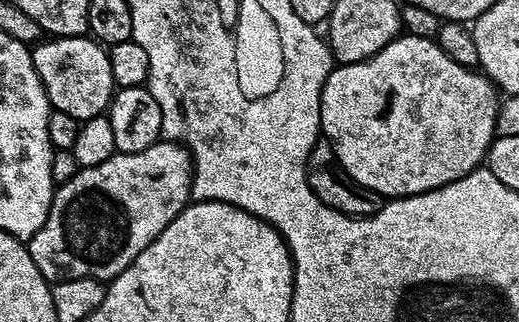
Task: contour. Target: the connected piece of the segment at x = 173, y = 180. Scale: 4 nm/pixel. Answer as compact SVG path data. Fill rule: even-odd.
M158 142L147 146L147 150L117 152L111 158L107 158L107 162L103 162L98 168L81 168L66 184L60 185L60 187L54 191L51 210L47 214L47 222L43 222L41 229L27 241L31 258L35 262L35 266L39 266L39 270L43 273L46 280L50 282L70 280L71 278L95 278L102 282L111 281L184 210L186 204L190 203L192 187L193 162L189 155L189 149L180 144Z

